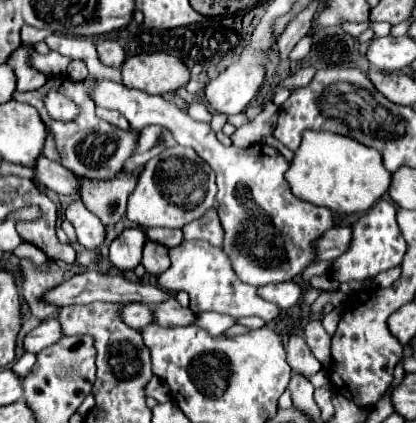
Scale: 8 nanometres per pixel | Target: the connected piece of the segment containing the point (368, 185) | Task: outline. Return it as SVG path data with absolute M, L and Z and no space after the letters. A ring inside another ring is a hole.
M304 131L302 145L294 153L292 167L286 173L286 181L300 199L328 207L338 215L368 211L384 193L388 193L390 179L392 173L384 169L376 149L360 145L344 135L324 131Z

